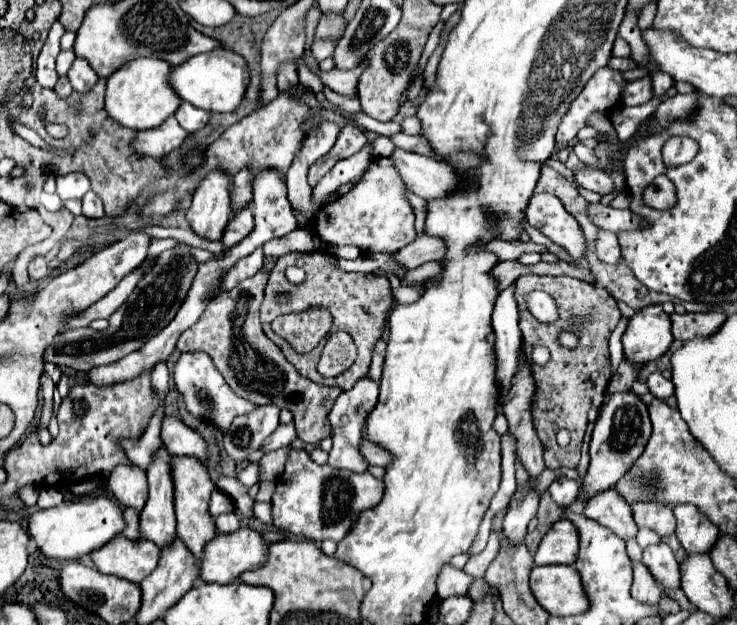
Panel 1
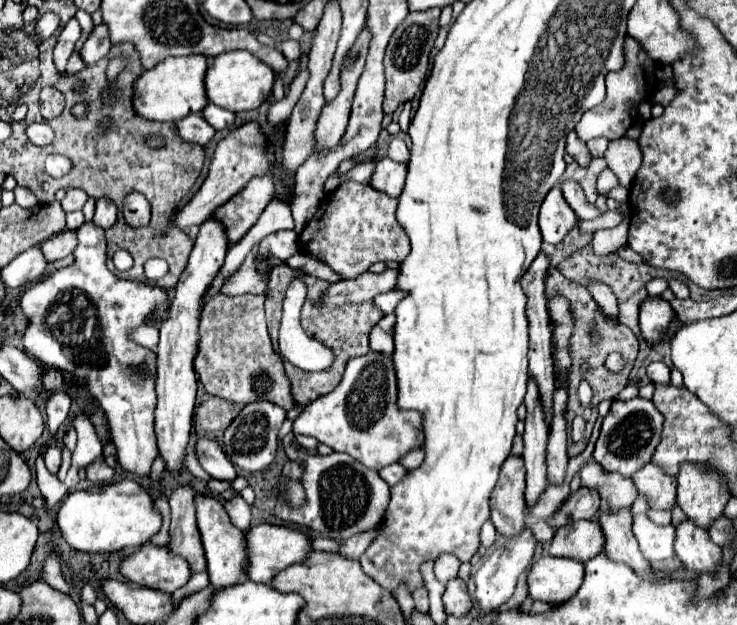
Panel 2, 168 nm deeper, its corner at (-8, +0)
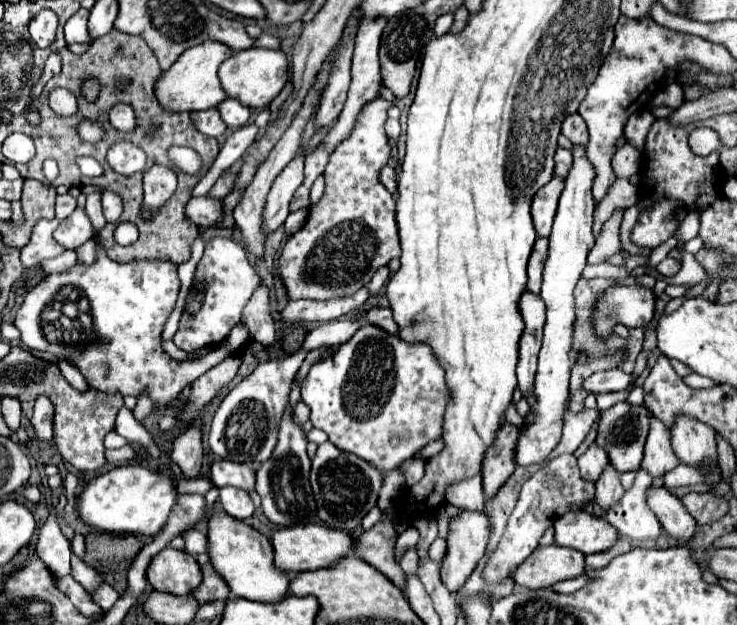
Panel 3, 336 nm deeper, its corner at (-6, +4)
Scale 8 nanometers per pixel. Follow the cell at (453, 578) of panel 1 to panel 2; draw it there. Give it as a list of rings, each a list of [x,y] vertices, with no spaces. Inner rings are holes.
[[[452,554],[440,556],[436,560],[436,564],[438,564],[438,572],[436,572],[436,566],[434,566],[434,574],[436,574],[436,580],[440,580],[442,584],[448,584],[450,580],[454,580],[458,576],[460,560],[456,560],[456,556],[452,556]]]

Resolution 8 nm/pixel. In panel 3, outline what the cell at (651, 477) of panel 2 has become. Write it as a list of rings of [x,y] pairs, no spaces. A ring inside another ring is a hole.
[[[650,414],[650,434],[644,448],[642,468],[646,468],[652,476],[664,476],[670,468],[676,468],[678,460],[670,446],[670,430],[668,426]]]

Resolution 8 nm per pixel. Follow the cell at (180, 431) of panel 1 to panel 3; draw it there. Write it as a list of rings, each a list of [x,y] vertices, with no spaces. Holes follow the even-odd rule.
[[[216,460],[210,468],[212,482],[222,486],[234,486],[244,492],[256,490],[256,470],[252,464],[238,464],[232,460]]]

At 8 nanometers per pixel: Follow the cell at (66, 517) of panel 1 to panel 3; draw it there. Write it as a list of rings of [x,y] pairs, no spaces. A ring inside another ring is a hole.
[[[124,464],[90,480],[80,494],[78,510],[82,520],[94,530],[156,536],[166,526],[178,498],[180,492],[176,490],[172,474],[166,470],[154,470],[142,464]]]

